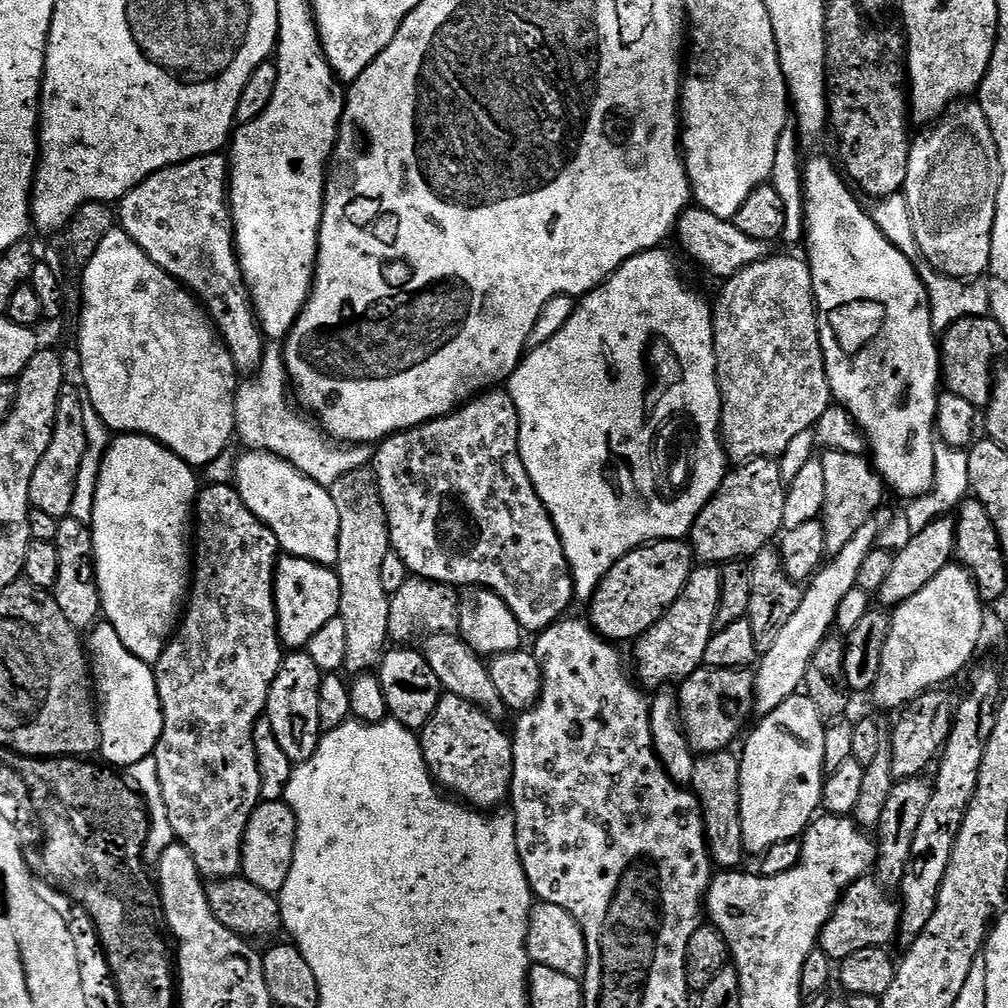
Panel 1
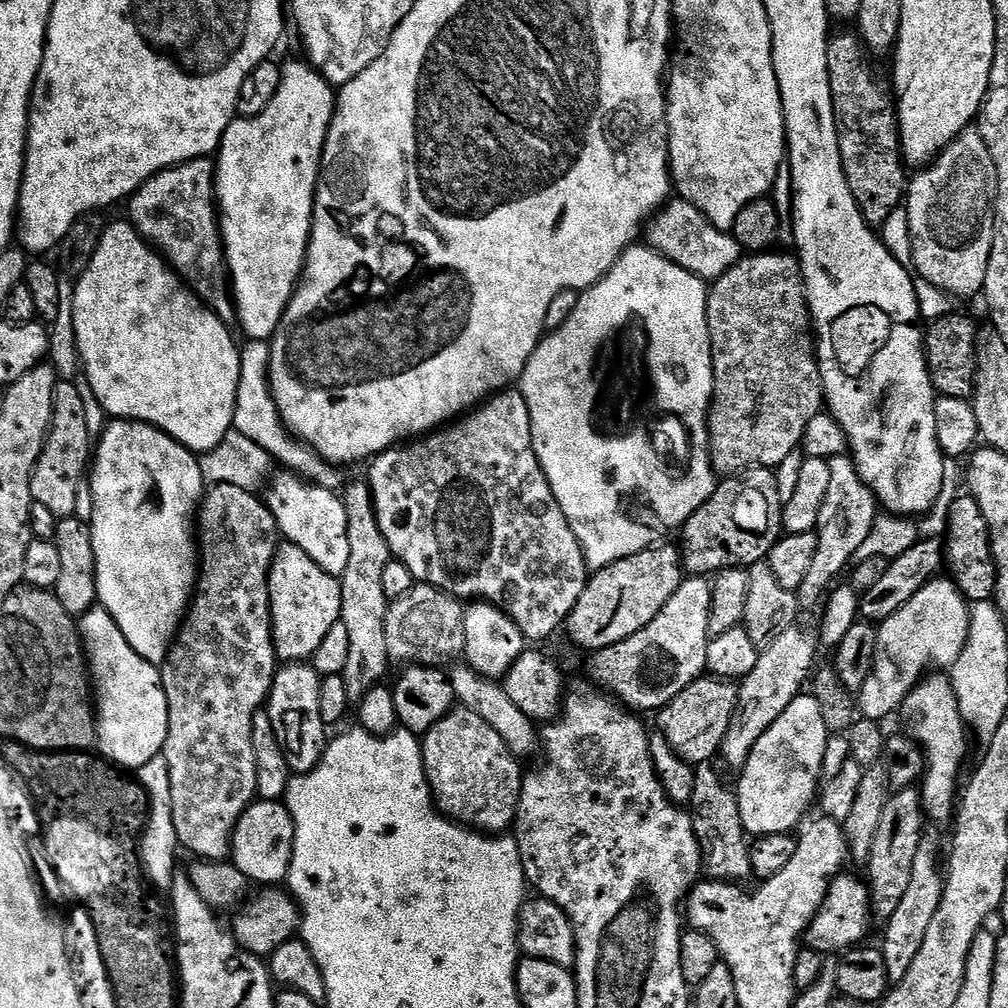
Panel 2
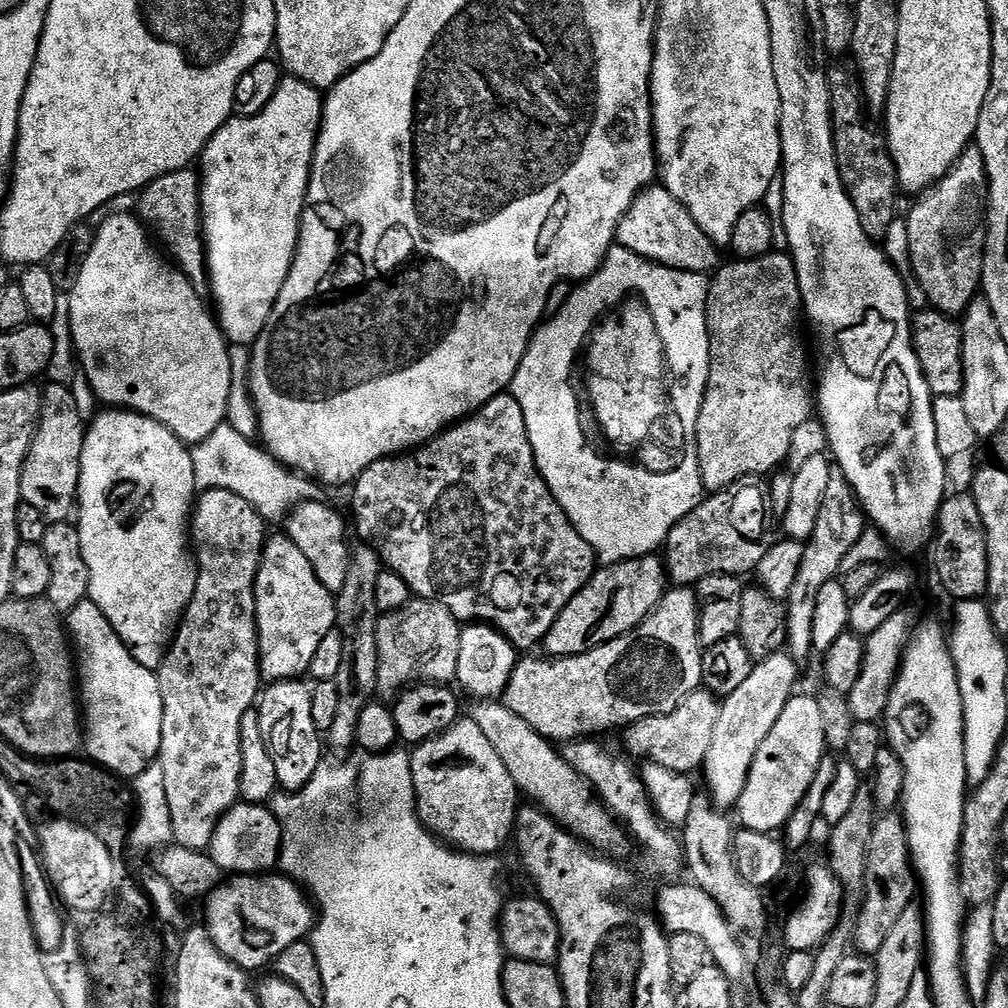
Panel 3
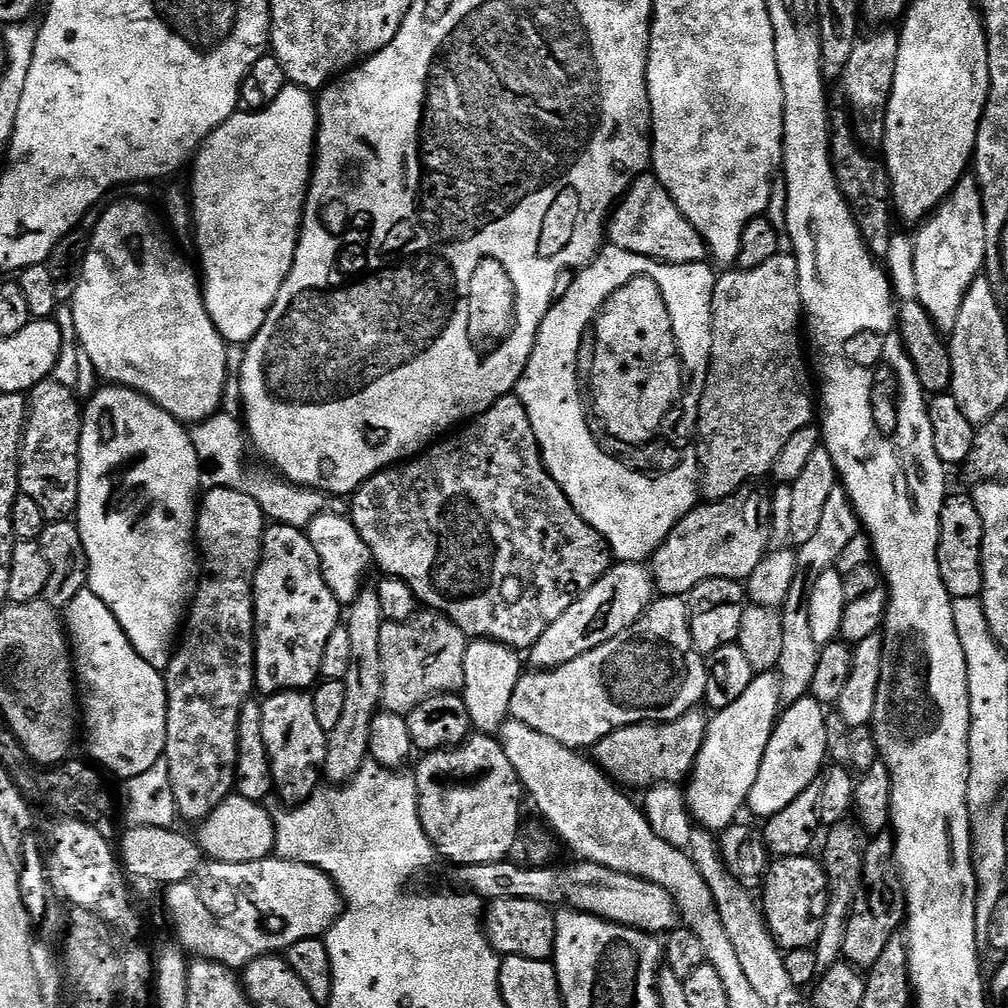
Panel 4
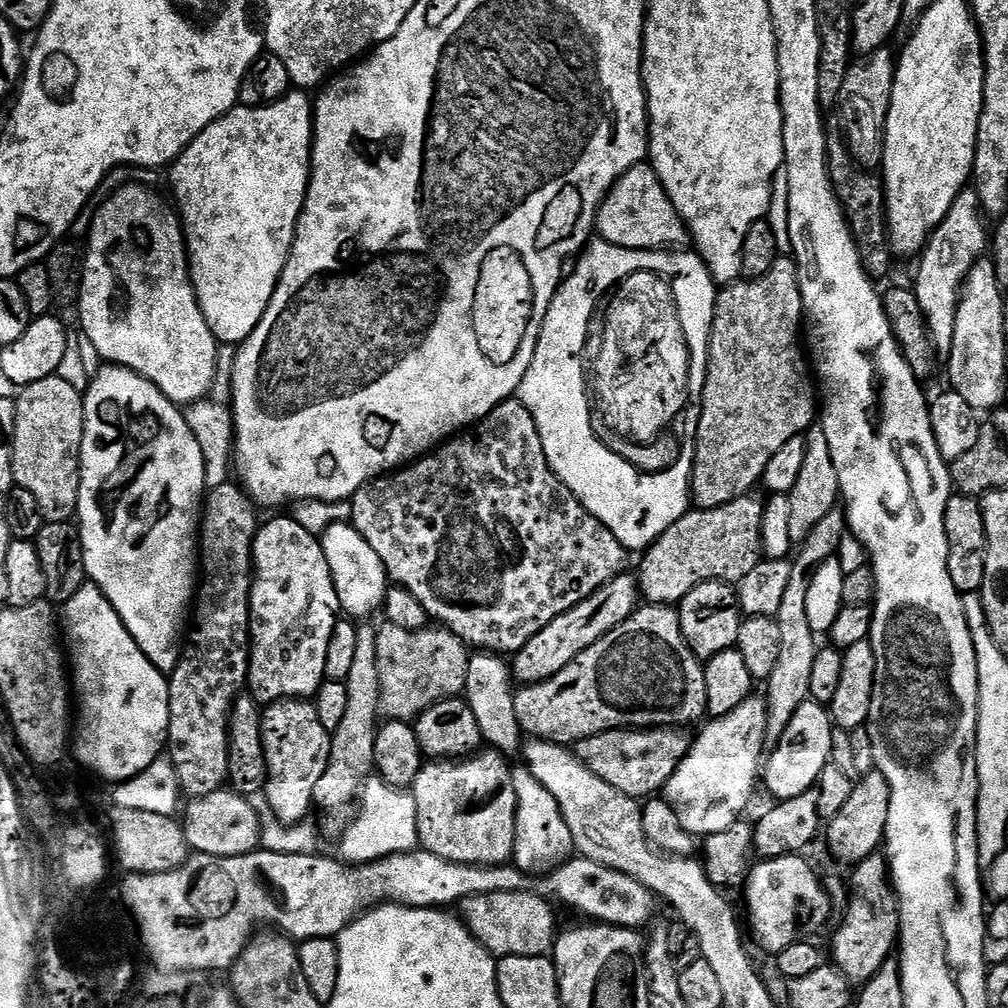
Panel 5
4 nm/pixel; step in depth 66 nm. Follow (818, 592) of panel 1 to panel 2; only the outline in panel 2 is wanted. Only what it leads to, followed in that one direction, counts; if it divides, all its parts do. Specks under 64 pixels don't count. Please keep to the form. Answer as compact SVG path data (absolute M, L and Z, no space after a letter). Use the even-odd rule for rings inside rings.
M800 626L788 628L780 636L779 642L763 649L758 665L741 681L738 711L732 716L724 747L727 762L736 767L736 770L744 766L758 738L805 689L804 684L806 682L807 685L815 669L816 648L818 649L818 636L815 631L803 632Z

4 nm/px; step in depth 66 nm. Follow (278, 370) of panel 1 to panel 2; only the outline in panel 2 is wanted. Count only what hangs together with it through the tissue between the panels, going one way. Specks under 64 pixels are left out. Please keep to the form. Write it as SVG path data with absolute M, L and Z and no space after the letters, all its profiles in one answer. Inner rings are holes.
M248 340L240 348L240 377L238 378L238 398L236 399L236 422L235 431L246 434L250 442L258 442L266 454L270 454L277 465L281 464L281 469L295 474L301 480L307 480L309 484L317 484L319 488L339 489L345 483L341 469L328 460L324 460L309 444L293 436L284 424L284 419L280 416L278 406L272 397L272 387L268 381L268 359L270 358L270 344L267 340Z

